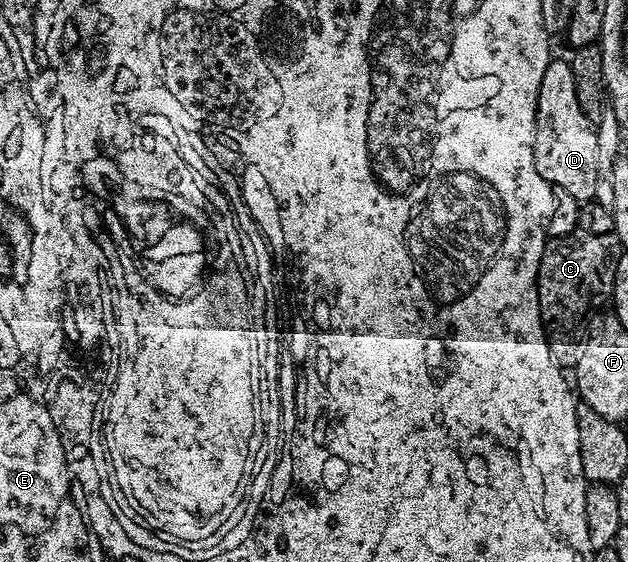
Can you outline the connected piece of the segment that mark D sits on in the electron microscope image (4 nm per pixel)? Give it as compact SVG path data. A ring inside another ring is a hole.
M552 58L545 69L545 77L541 77L541 89L537 97L537 113L535 114L535 168L552 188L560 187L569 193L569 197L580 201L594 200L597 193L597 127L596 124L581 113L581 105L577 105L577 89L573 85L573 69L566 58Z

